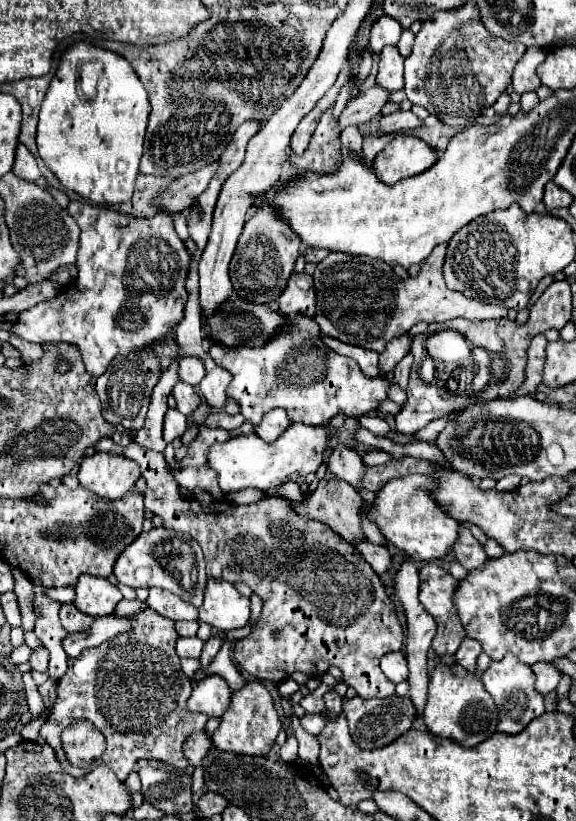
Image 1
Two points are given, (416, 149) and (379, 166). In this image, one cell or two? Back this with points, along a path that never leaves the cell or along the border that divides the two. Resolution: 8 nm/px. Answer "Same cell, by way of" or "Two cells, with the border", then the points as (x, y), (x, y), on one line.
Same cell, by way of (415, 155)

